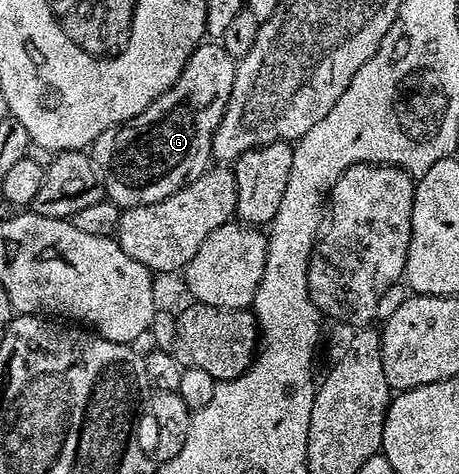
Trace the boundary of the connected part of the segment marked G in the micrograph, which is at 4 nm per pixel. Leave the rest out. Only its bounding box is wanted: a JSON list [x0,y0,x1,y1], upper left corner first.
[92,43,236,207]

